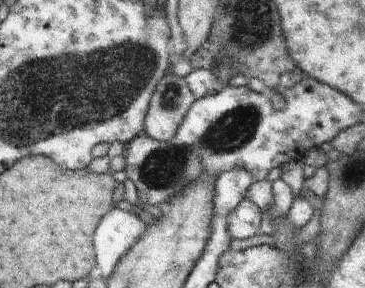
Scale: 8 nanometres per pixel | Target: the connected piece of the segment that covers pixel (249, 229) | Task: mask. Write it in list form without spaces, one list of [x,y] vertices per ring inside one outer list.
[[[244,198],[227,215],[227,232],[231,239],[246,239],[260,233],[261,209]]]

